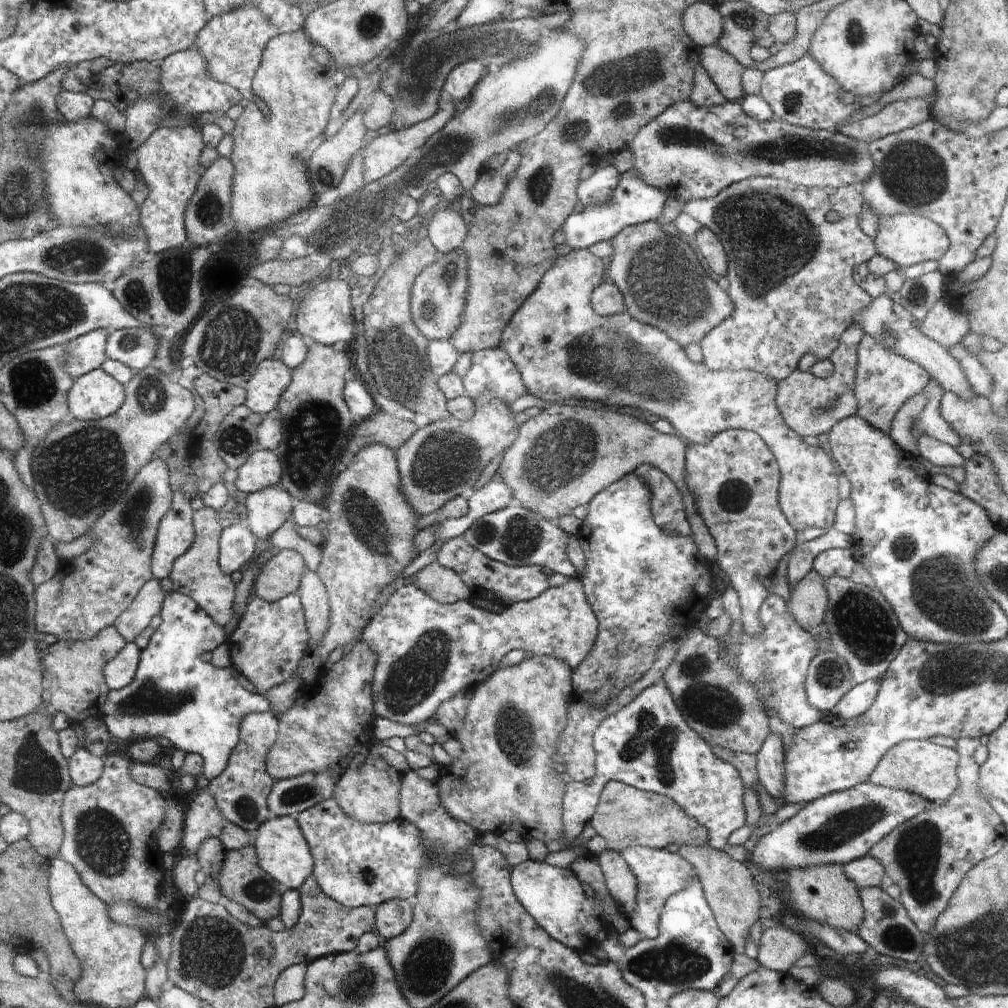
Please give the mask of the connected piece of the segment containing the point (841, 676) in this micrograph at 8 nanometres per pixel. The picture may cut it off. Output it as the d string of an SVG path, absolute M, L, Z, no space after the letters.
M836 651L817 652L805 678L809 703L829 712L854 686L847 660Z

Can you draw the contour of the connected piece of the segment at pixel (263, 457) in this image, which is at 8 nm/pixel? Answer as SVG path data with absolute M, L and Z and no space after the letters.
M258 449L238 469L235 484L242 492L255 492L280 486L280 458L275 451Z

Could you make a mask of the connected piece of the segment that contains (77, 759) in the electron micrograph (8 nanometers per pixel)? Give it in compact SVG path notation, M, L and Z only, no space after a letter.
M78 748L68 760L69 775L76 787L87 787L98 781L103 773L103 760L88 749Z

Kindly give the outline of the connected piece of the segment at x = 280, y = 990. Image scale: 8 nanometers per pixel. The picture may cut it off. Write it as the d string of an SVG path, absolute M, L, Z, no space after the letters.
M298 963L289 966L275 982L274 996L278 1006L300 1000L306 993L306 969L308 964Z

